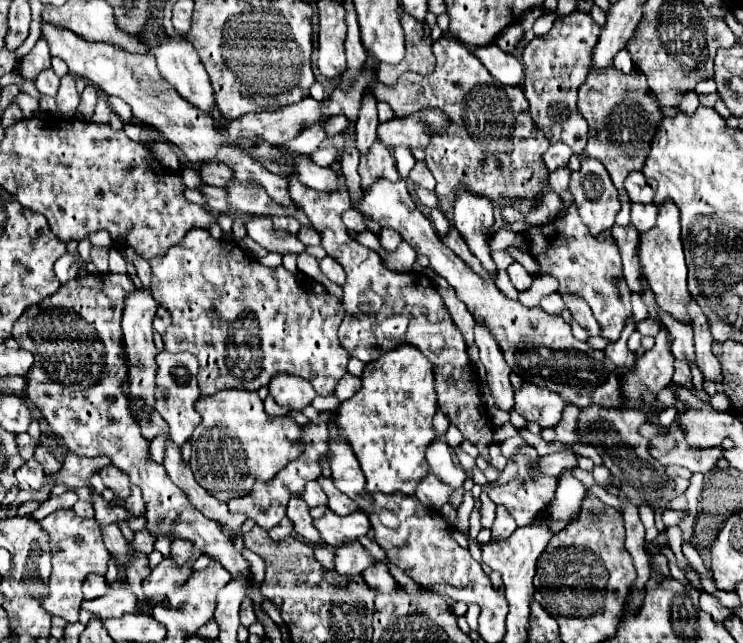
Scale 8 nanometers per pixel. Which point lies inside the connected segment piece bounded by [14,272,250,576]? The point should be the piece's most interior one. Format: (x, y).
(76, 381)

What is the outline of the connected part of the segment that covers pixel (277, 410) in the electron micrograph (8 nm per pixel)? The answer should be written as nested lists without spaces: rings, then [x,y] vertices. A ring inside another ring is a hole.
[[[268,395],[264,403],[264,409],[269,416],[283,416],[290,412],[289,408],[279,406],[271,395]]]

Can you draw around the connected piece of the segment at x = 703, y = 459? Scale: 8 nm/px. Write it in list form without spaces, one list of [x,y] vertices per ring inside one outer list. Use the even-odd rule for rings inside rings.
[[[670,426],[666,434],[660,434],[648,444],[652,456],[660,460],[662,466],[684,466],[692,472],[706,474],[716,468],[718,458],[722,458],[722,448],[696,448],[688,444],[680,428]]]

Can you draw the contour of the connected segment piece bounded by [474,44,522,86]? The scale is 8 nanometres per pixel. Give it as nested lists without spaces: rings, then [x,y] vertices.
[[[496,44],[482,46],[474,50],[474,56],[486,66],[486,70],[502,84],[514,86],[520,84],[522,78],[522,64],[516,62],[514,56],[502,52]]]

